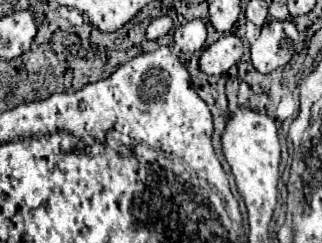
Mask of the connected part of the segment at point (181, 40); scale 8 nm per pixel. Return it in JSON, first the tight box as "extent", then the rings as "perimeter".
{"extent":[174,20,206,52],"perimeter":[[[202,20],[186,22],[174,32],[174,44],[182,52],[196,52],[204,46],[204,42],[206,42],[206,24]]]}

